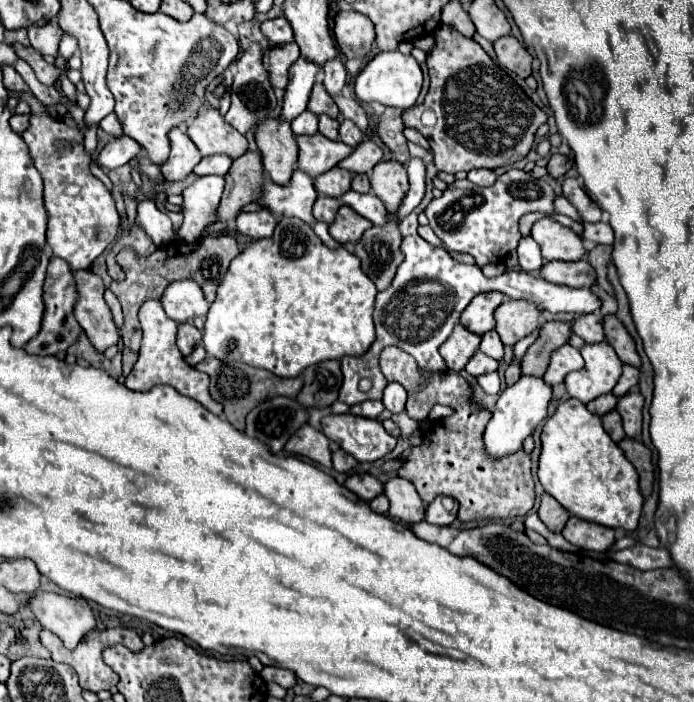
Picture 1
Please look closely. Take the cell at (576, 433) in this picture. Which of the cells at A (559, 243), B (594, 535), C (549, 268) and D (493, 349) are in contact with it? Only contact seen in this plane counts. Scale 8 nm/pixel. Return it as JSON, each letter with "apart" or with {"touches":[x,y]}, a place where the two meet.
{"A":"apart","B":{"touches":[594,522]},"C":"apart","D":"apart"}

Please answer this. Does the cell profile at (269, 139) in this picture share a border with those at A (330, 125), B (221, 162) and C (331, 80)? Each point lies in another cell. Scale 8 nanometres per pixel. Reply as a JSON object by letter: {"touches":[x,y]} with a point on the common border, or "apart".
{"A":"apart","B":"apart","C":"apart"}

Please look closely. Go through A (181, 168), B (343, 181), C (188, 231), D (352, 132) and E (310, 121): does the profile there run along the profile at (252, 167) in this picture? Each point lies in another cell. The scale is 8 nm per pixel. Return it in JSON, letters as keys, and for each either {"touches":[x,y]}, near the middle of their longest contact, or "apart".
{"A":"apart","B":"apart","C":{"touches":[220,198]},"D":"apart","E":"apart"}

